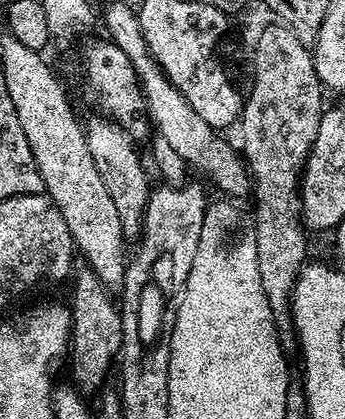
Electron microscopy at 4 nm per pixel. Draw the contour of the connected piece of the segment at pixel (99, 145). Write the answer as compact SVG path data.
M97 118L91 123L87 122L84 127L88 149L92 153L92 162L96 164L96 169L100 169L100 177L109 195L112 196L112 201L116 201L116 213L120 213L122 234L134 237L142 230L142 214L152 190L152 182L150 183L145 169L142 168L142 159L134 148L135 140L130 132L112 119Z

